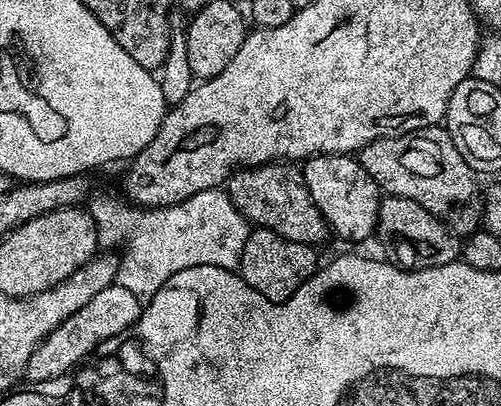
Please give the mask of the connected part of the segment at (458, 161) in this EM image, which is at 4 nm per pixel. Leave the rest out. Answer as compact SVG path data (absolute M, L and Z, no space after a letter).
M435 125L420 128L416 132L404 133L402 136L374 140L373 143L359 149L357 159L386 195L409 198L418 205L424 206L425 210L429 210L461 238L466 238L478 231L482 221L483 201L481 188L479 192L479 184L476 180L479 176L475 169L468 165L466 157L444 127Z

